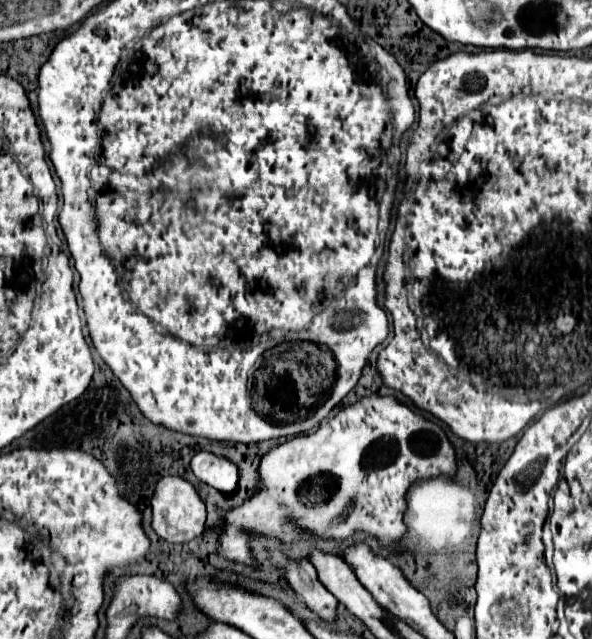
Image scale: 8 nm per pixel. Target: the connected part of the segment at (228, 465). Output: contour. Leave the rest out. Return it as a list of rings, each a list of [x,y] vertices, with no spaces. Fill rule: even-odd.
[[[197,452],[191,460],[191,470],[193,474],[203,480],[205,484],[221,490],[221,492],[233,492],[239,480],[239,470],[237,466],[223,458],[223,456],[215,456],[211,452]]]

